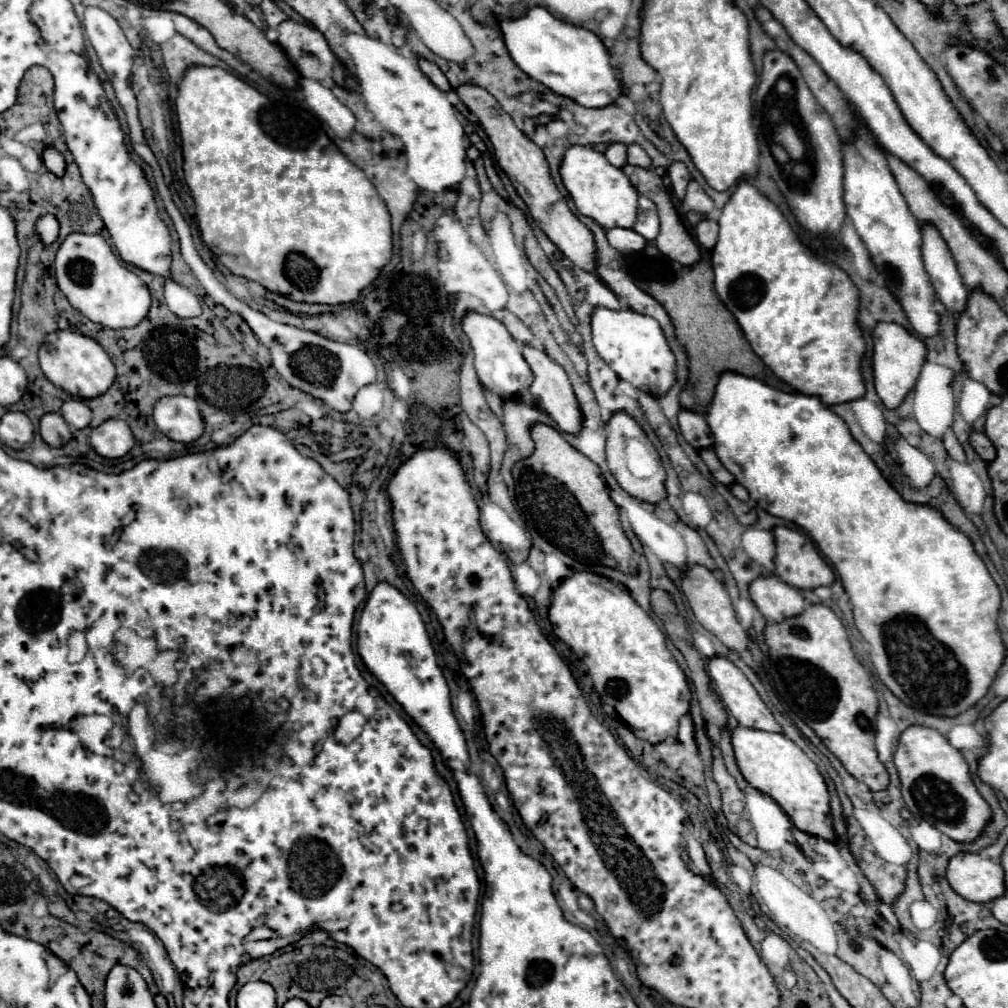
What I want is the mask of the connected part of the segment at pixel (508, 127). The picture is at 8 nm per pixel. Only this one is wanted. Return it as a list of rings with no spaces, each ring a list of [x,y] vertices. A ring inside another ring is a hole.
[[[462,85],[458,87],[458,97],[460,101],[478,115],[482,129],[486,131],[488,139],[492,141],[494,149],[496,149],[496,159],[498,165],[504,169],[504,173],[510,177],[512,185],[516,187],[518,195],[524,199],[524,203],[528,205],[534,221],[538,223],[538,227],[550,237],[550,241],[580,269],[594,273],[596,271],[596,243],[594,243],[594,233],[570,211],[564,195],[558,191],[558,187],[552,181],[550,175],[550,165],[544,157],[544,151],[532,141],[528,139],[512,121],[512,117],[500,107],[500,103],[482,87],[474,87],[474,85]]]

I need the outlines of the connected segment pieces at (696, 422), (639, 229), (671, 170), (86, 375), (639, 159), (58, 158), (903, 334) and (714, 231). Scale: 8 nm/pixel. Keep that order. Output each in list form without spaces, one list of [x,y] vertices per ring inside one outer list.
[[[680,411],[678,415],[678,423],[680,423],[680,431],[684,435],[684,439],[694,447],[694,449],[706,449],[712,447],[712,431],[706,423],[704,417],[698,417],[698,413],[686,413]]]
[[[640,197],[640,207],[638,207],[638,221],[634,225],[634,231],[646,237],[648,241],[654,241],[658,231],[660,231],[660,219],[656,205],[648,197]]]
[[[674,161],[670,167],[668,167],[668,177],[672,181],[672,189],[676,193],[678,199],[684,199],[686,195],[686,185],[690,181],[690,173],[686,169],[686,165],[682,161]]]
[[[54,331],[40,347],[40,367],[44,375],[56,385],[78,399],[92,399],[104,395],[116,379],[114,363],[108,353],[90,337],[74,331]]]
[[[628,145],[628,163],[644,167],[644,169],[652,167],[652,159],[648,157],[648,153],[640,145]]]
[[[48,147],[48,149],[44,149],[44,155],[42,155],[42,159],[44,159],[44,165],[54,173],[54,175],[58,175],[58,177],[62,177],[64,175],[64,169],[66,169],[66,163],[64,163],[64,157],[54,149],[54,147]]]
[[[882,323],[874,329],[874,385],[888,409],[896,409],[906,393],[916,385],[920,369],[926,361],[926,345],[898,323]]]
[[[704,219],[700,221],[696,227],[694,227],[694,235],[698,239],[698,243],[706,249],[712,249],[716,245],[716,239],[718,239],[718,223],[712,221],[712,219]]]

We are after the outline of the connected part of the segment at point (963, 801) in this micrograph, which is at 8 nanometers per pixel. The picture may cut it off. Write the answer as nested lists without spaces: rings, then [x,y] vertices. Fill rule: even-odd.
[[[908,727],[900,737],[894,763],[902,781],[902,797],[916,819],[928,821],[958,843],[972,843],[984,833],[992,819],[992,809],[978,793],[962,753],[944,735],[930,727]]]

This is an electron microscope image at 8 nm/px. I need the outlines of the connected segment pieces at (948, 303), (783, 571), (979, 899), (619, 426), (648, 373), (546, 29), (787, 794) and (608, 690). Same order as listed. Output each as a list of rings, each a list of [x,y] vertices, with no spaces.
[[[922,225],[922,259],[924,267],[930,275],[930,283],[936,291],[936,297],[942,305],[954,313],[962,311],[968,301],[968,289],[962,285],[962,277],[958,277],[958,269],[954,265],[952,253],[942,241],[942,235],[934,225]]]
[[[776,527],[776,575],[792,587],[816,589],[834,583],[830,565],[820,557],[812,539],[788,527]]]
[[[958,853],[948,865],[946,879],[960,897],[974,903],[992,903],[1006,893],[1002,865],[974,853]]]
[[[616,411],[606,425],[606,437],[608,437],[608,443],[606,443],[608,467],[614,479],[620,483],[620,487],[632,497],[646,503],[664,501],[666,499],[666,487],[664,487],[666,471],[664,471],[658,451],[654,449],[644,429],[626,411]]]
[[[598,307],[592,317],[592,339],[598,355],[618,373],[620,379],[642,391],[654,391],[654,397],[664,397],[676,381],[676,357],[652,317],[636,311],[612,311]]]
[[[532,7],[520,19],[500,21],[500,29],[516,65],[556,95],[568,97],[590,109],[608,107],[622,95],[624,87],[610,63],[610,53],[600,37],[590,29],[564,23],[550,15],[544,7]]]
[[[736,727],[732,731],[732,745],[738,767],[744,779],[758,791],[770,795],[790,817],[790,821],[806,835],[836,841],[834,821],[830,815],[830,793],[816,763],[788,737],[780,733],[766,733],[758,729]]]
[[[576,571],[572,577],[564,579],[558,589],[552,593],[550,621],[554,625],[554,633],[572,647],[578,657],[571,658],[576,667],[577,660],[582,659],[594,681],[594,689],[600,697],[610,699],[618,715],[632,727],[632,733],[652,745],[666,741],[668,737],[678,735],[680,719],[690,711],[690,687],[684,671],[674,661],[674,655],[666,649],[666,637],[658,629],[658,625],[650,619],[650,615],[630,597],[628,591],[616,589],[604,577],[594,573]]]

